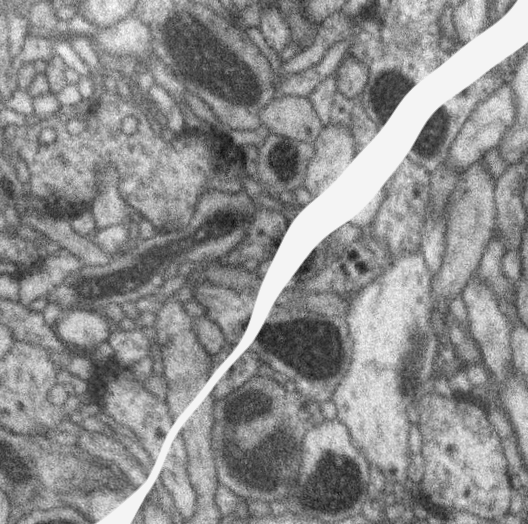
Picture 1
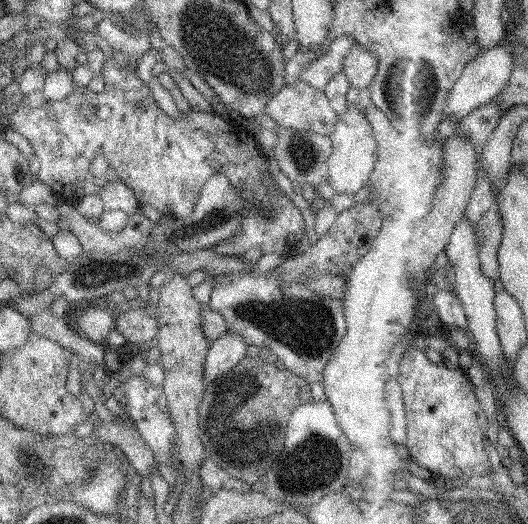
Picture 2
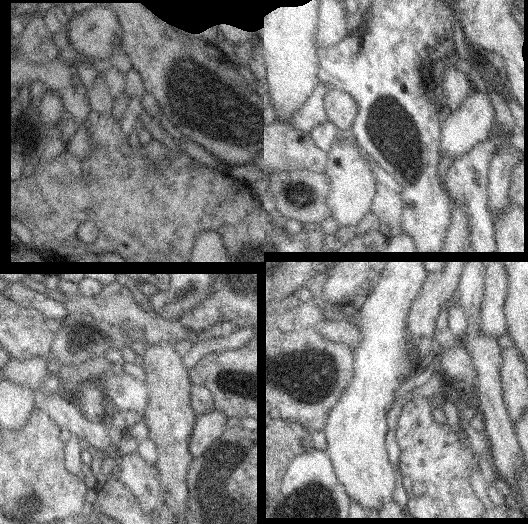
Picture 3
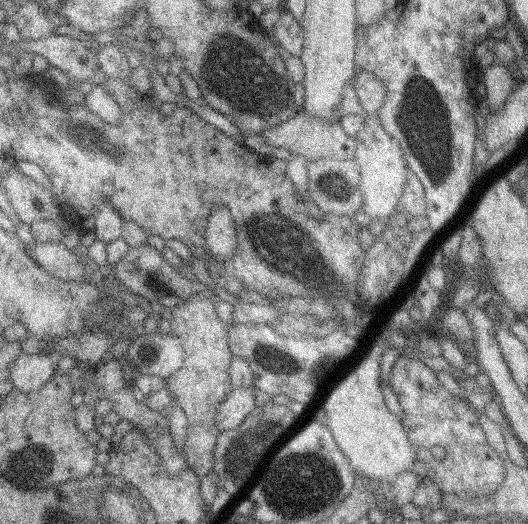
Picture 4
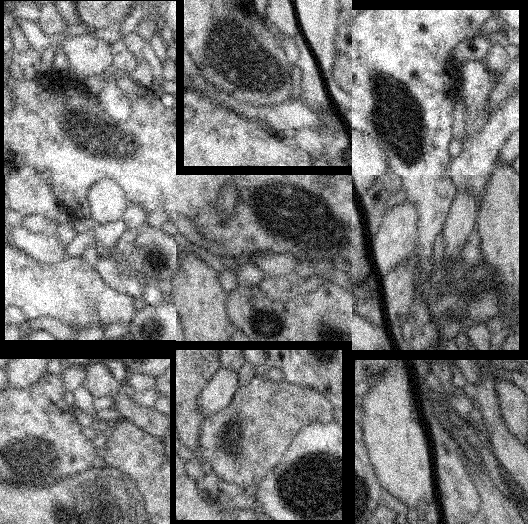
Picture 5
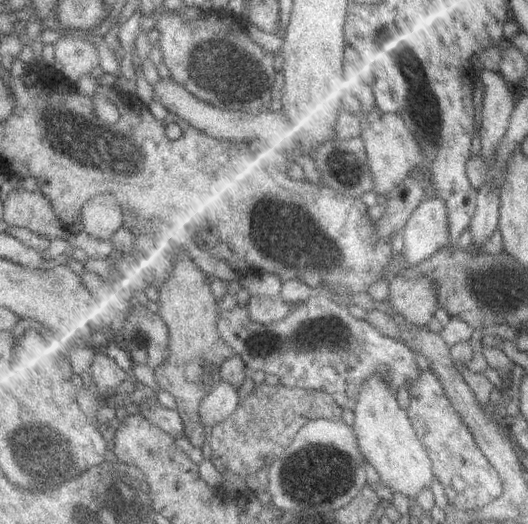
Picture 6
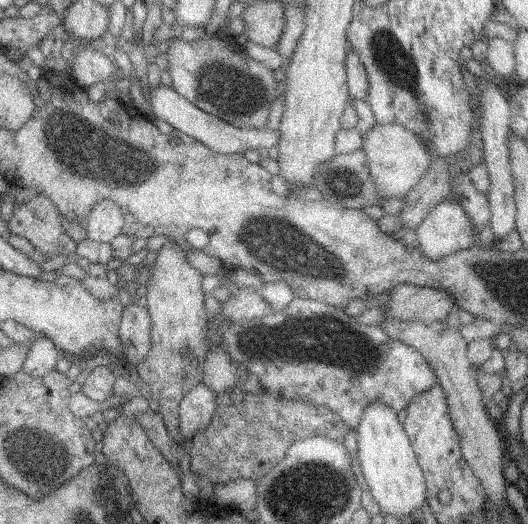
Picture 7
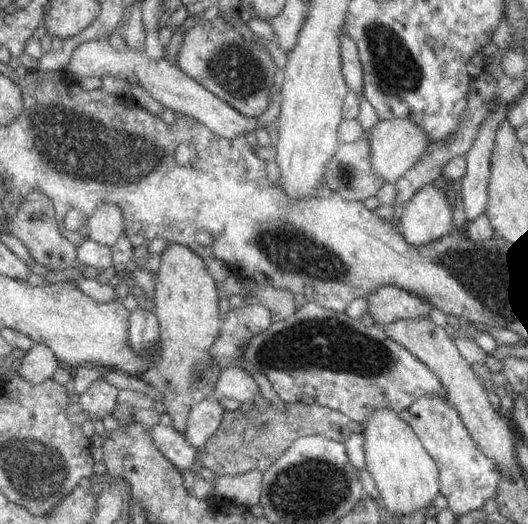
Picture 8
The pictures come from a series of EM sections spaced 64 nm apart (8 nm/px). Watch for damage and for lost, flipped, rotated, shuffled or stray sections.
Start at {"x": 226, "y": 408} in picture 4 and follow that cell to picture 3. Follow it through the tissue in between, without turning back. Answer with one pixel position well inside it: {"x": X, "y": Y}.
{"x": 209, "y": 425}

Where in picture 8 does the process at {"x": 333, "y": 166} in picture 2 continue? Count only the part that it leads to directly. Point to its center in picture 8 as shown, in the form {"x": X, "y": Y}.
{"x": 395, "y": 145}

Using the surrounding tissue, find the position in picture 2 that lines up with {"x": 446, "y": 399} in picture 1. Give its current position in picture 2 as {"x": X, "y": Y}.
{"x": 427, "y": 358}

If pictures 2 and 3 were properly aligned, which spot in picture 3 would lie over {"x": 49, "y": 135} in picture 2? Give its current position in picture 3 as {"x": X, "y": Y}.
{"x": 33, "y": 208}

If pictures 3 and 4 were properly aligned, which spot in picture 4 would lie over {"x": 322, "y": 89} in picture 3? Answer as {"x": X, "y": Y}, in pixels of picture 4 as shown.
{"x": 354, "y": 75}

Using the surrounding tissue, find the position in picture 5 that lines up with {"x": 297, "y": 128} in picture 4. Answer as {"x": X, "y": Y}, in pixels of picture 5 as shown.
{"x": 302, "y": 107}

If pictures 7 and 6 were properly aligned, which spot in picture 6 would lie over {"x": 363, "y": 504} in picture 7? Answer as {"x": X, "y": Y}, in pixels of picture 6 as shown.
{"x": 367, "y": 486}

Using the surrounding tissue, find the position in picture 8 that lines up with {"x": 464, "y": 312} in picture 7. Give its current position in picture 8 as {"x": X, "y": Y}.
{"x": 445, "y": 313}

